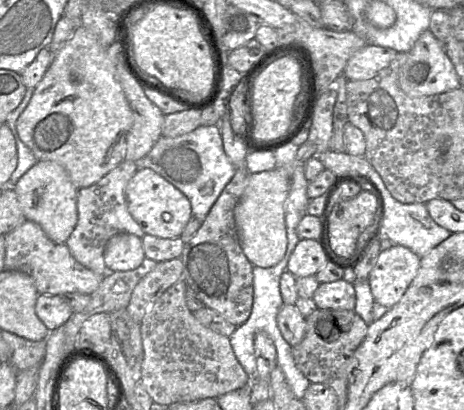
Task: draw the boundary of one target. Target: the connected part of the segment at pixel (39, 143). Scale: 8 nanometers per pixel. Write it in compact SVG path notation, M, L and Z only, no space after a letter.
M78 27L72 37L53 56L43 78L16 121L17 133L38 161L54 161L63 166L73 184L86 188L97 183L125 160L127 135L133 124L133 113L122 86L115 76L118 46L103 47L87 29Z

